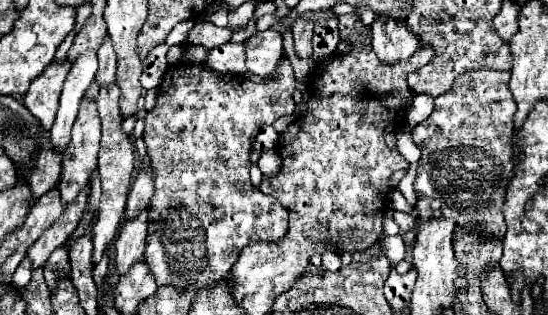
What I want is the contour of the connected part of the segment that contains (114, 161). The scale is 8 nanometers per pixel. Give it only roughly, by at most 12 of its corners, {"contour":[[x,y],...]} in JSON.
{"contour":[[119,87],[99,91],[101,203],[93,265],[123,219],[135,147],[121,129]]}

